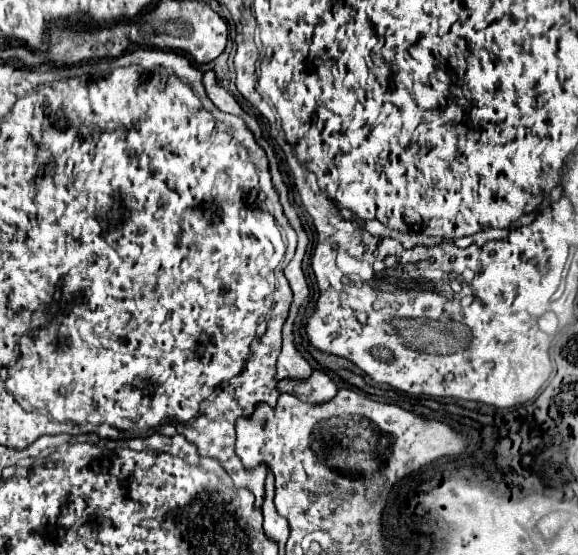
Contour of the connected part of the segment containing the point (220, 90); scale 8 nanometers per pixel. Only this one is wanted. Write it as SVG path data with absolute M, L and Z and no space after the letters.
M206 71L204 73L204 87L206 87L206 93L208 97L212 99L212 103L224 111L224 113L234 113L234 115L242 115L242 109L240 105L234 101L234 97L216 81L216 75L214 71Z

